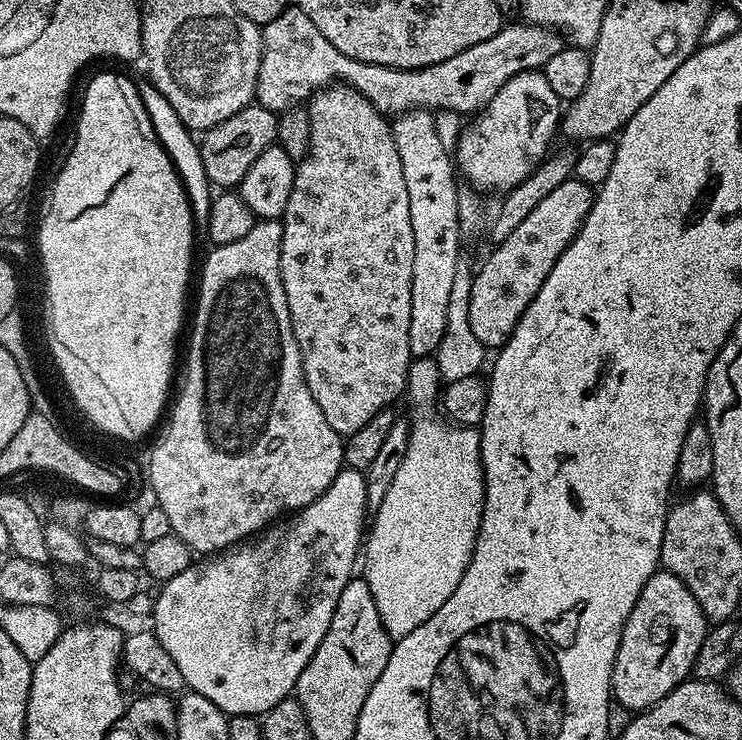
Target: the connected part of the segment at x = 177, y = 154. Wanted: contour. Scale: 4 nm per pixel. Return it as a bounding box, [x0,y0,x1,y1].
[134,78,212,240]

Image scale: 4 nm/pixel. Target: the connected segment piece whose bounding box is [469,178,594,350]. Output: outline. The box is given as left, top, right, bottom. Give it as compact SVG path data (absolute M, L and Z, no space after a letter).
M573 178L562 182L562 186L557 186L547 198L542 198L542 202L538 202L538 206L534 206L534 210L530 210L528 217L510 233L510 238L506 238L506 242L497 244L491 249L493 252L489 254L488 261L481 268L479 265L478 271L473 275L469 318L475 337L478 338L478 342L484 344L485 349L499 350L512 337L514 326L522 318L526 306L534 302L534 294L542 290L542 282L546 282L554 262L584 225L584 219L592 208L593 199L593 189L582 181Z

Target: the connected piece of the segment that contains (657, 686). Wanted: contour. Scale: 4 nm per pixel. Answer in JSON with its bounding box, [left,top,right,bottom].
[612,570,710,714]

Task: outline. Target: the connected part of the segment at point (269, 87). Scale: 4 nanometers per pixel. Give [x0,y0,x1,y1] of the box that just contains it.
[255,6,566,118]

